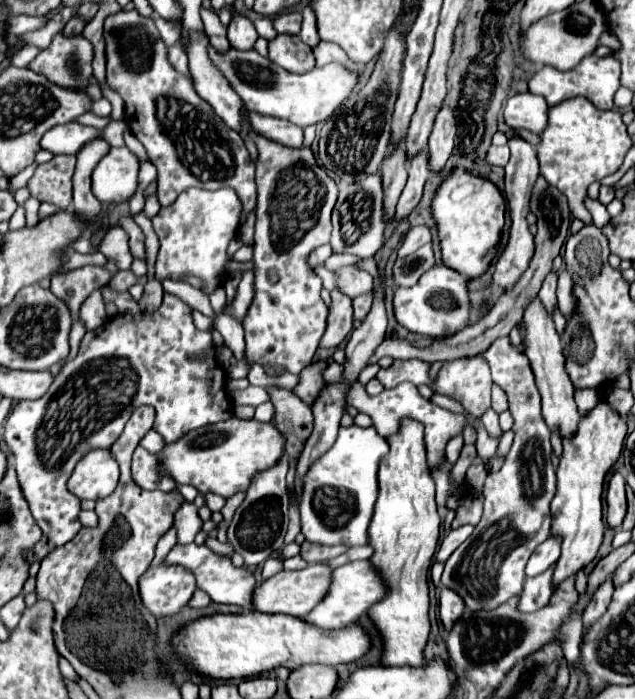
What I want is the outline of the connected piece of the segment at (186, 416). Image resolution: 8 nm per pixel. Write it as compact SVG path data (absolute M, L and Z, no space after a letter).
M163 294L163 304L153 314L119 314L107 320L95 332L87 332L79 354L61 366L51 388L39 400L21 400L15 404L11 416L3 426L3 436L15 458L17 480L29 510L39 524L43 536L25 556L27 562L41 562L51 550L69 542L79 530L79 498L69 494L67 480L75 464L95 448L109 448L119 432L125 428L133 410L149 404L155 408L155 423L152 429L163 436L163 440L177 440L183 432L229 420L233 416L233 404L225 388L225 374L219 370L215 360L215 346L209 342L209 332L199 332L193 324L191 306L173 294Z

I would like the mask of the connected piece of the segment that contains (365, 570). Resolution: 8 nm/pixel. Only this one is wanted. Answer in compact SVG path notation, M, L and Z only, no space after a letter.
M355 560L345 566L339 566L331 572L331 584L325 594L325 598L301 620L319 628L319 630L339 630L347 628L353 622L357 622L359 616L363 616L377 600L385 596L385 584L379 578L379 574L371 568L369 560Z

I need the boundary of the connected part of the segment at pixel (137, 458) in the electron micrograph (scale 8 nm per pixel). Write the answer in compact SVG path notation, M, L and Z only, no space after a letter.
M141 446L135 448L135 452L133 452L131 478L143 490L157 490L159 488L161 492L169 492L175 488L175 484L171 484L171 480L167 480L165 476L155 476L155 454L147 452Z

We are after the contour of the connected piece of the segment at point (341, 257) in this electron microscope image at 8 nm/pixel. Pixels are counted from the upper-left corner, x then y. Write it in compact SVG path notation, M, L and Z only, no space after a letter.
M334 253L327 260L325 260L324 266L328 270L334 271L341 266L355 264L356 262L360 260L362 260L362 258L353 256L351 254L347 254L347 253L335 254Z

